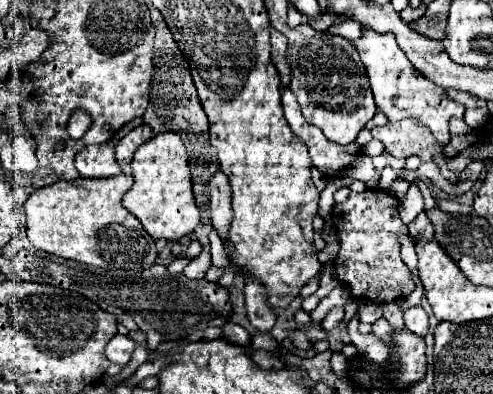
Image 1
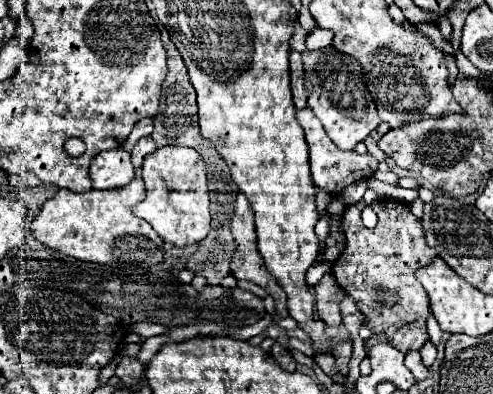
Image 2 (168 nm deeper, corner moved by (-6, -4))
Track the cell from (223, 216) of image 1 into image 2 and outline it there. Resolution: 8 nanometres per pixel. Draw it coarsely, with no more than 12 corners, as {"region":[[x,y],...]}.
{"region":[[244,194],[236,198],[232,274],[276,296],[288,316],[286,292],[268,274],[258,252],[254,212]]}

